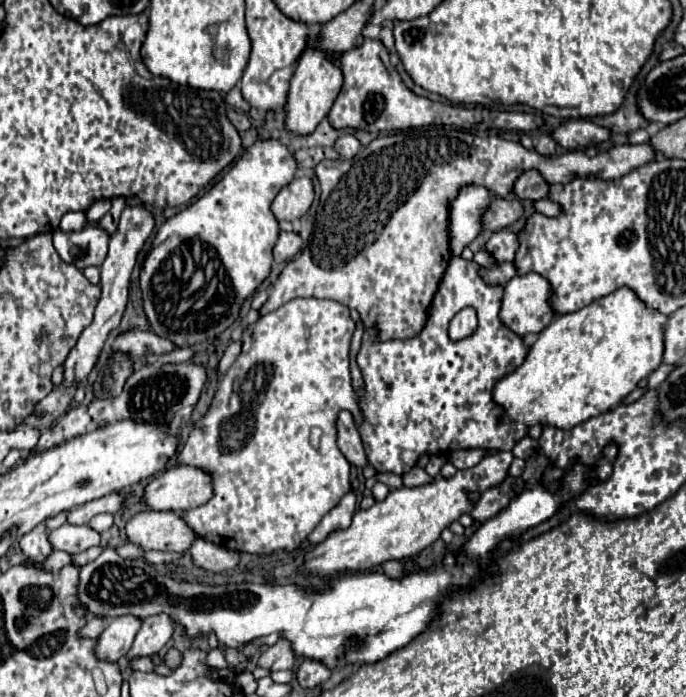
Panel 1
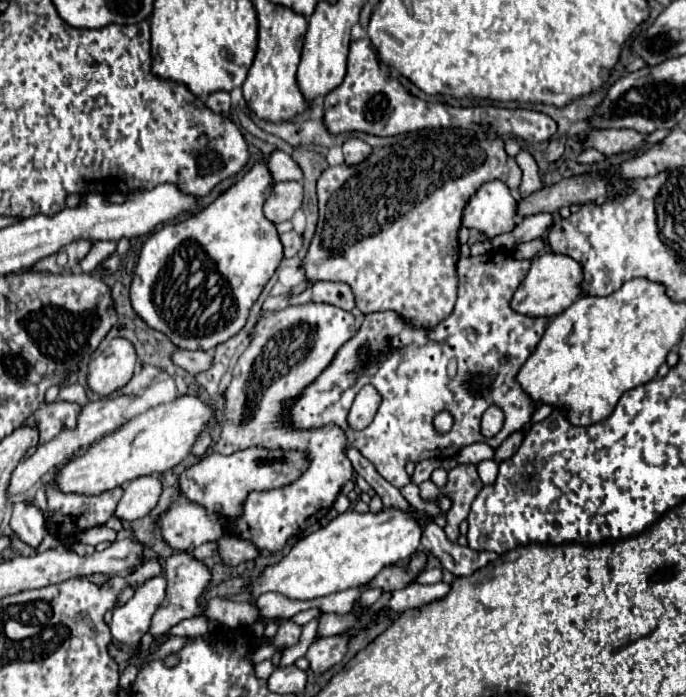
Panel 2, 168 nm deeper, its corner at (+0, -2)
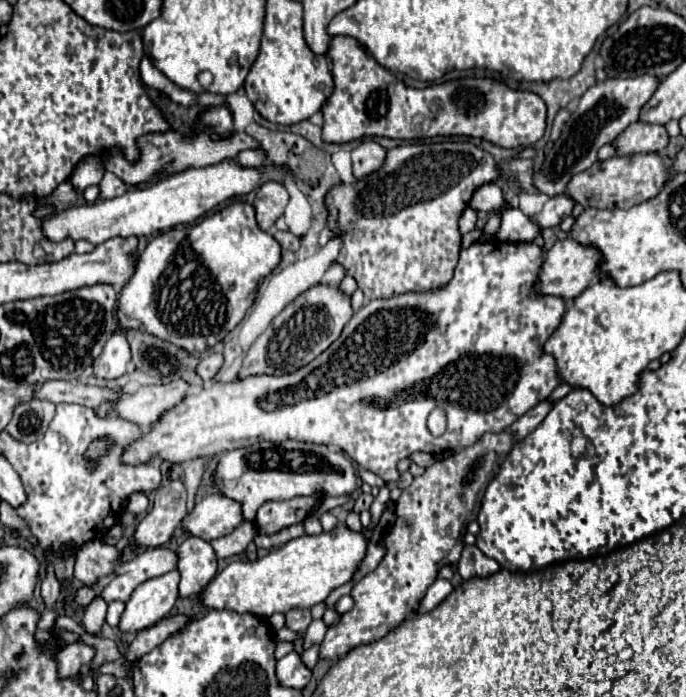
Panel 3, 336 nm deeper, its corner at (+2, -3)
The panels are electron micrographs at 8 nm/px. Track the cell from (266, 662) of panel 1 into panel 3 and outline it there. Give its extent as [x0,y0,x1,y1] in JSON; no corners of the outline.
[285,610,311,632]

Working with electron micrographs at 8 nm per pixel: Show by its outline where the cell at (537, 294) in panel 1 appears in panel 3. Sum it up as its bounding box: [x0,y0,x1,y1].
[535,238,601,300]

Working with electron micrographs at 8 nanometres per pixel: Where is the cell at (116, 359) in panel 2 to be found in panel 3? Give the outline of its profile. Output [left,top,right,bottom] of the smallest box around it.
[93,202,281,380]

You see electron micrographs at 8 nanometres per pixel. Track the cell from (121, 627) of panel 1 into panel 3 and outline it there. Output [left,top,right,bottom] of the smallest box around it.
[119,570,179,634]

